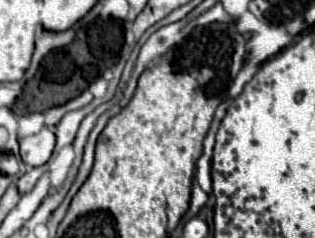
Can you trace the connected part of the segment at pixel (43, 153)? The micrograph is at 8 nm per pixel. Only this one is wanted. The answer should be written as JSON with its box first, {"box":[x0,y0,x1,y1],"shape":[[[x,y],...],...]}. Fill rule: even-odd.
{"box":[18,129,54,167],"shape":[[[42,129],[40,133],[36,135],[30,135],[30,137],[20,137],[18,143],[20,143],[20,157],[26,165],[30,167],[38,167],[38,165],[44,165],[52,151],[54,151],[54,133],[52,129]]]}

